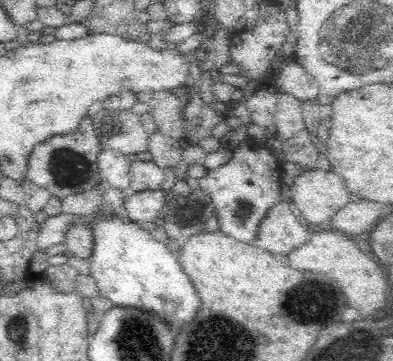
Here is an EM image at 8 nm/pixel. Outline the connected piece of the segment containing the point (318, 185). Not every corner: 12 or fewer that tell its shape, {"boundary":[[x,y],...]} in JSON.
{"boundary":[[308,171],[291,185],[295,212],[311,228],[351,202],[332,171]]}

